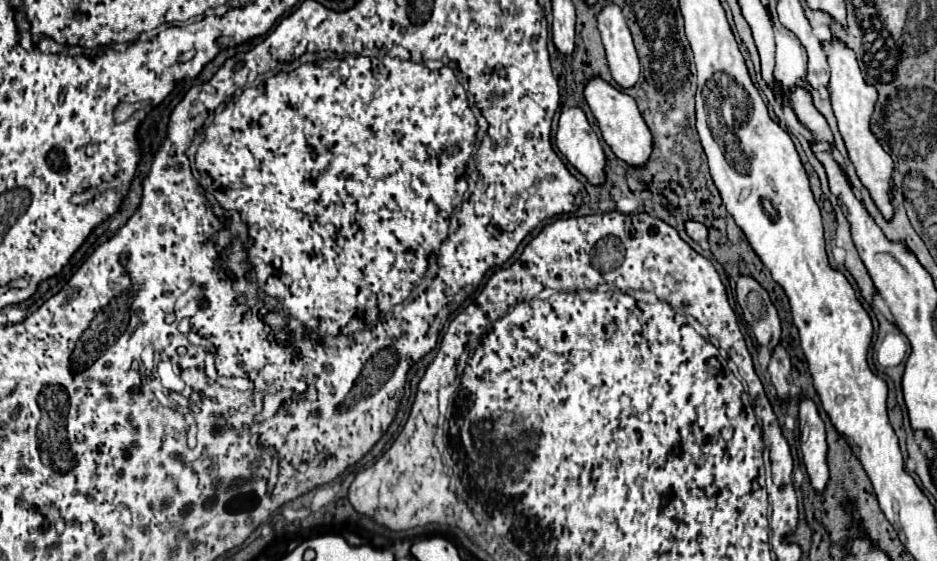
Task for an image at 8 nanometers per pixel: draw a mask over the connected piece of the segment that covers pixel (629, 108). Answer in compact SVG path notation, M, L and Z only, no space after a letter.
M595 77L587 83L585 99L587 99L587 103L599 123L601 135L603 135L605 143L611 147L611 151L631 167L647 165L651 151L653 151L653 135L651 135L649 127L645 125L645 121L637 109L637 103L627 93L611 87L607 81L603 81L599 77Z

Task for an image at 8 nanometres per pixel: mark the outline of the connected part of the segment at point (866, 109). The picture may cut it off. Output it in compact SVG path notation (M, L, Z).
M823 41L823 47L827 51L827 59L829 59L829 67L831 67L831 81L829 81L831 105L833 105L833 111L835 111L837 123L839 123L839 133L845 141L849 159L855 165L857 177L861 179L863 187L867 187L867 191L871 193L871 199L875 201L881 215L887 221L891 221L893 219L891 197L893 197L893 187L895 187L893 159L889 153L885 153L881 143L877 141L877 137L871 133L871 117L875 113L877 91L863 81L855 53L849 47L845 47L841 41Z

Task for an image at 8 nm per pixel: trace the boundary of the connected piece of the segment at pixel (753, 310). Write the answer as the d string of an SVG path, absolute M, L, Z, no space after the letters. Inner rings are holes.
M751 277L737 279L737 301L759 345L773 351L781 339L781 321L767 291Z

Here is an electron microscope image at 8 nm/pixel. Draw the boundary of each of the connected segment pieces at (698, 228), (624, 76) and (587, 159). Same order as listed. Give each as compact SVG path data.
M687 221L687 223L685 223L685 229L687 229L687 235L689 235L695 243L707 239L707 229L705 229L705 225L701 225L701 223Z
M607 3L597 21L613 79L623 89L635 87L639 79L639 57L621 9L613 3Z
M579 107L563 109L557 127L557 149L567 161L583 173L591 185L603 185L605 179L605 153L599 137L587 123L585 113Z

